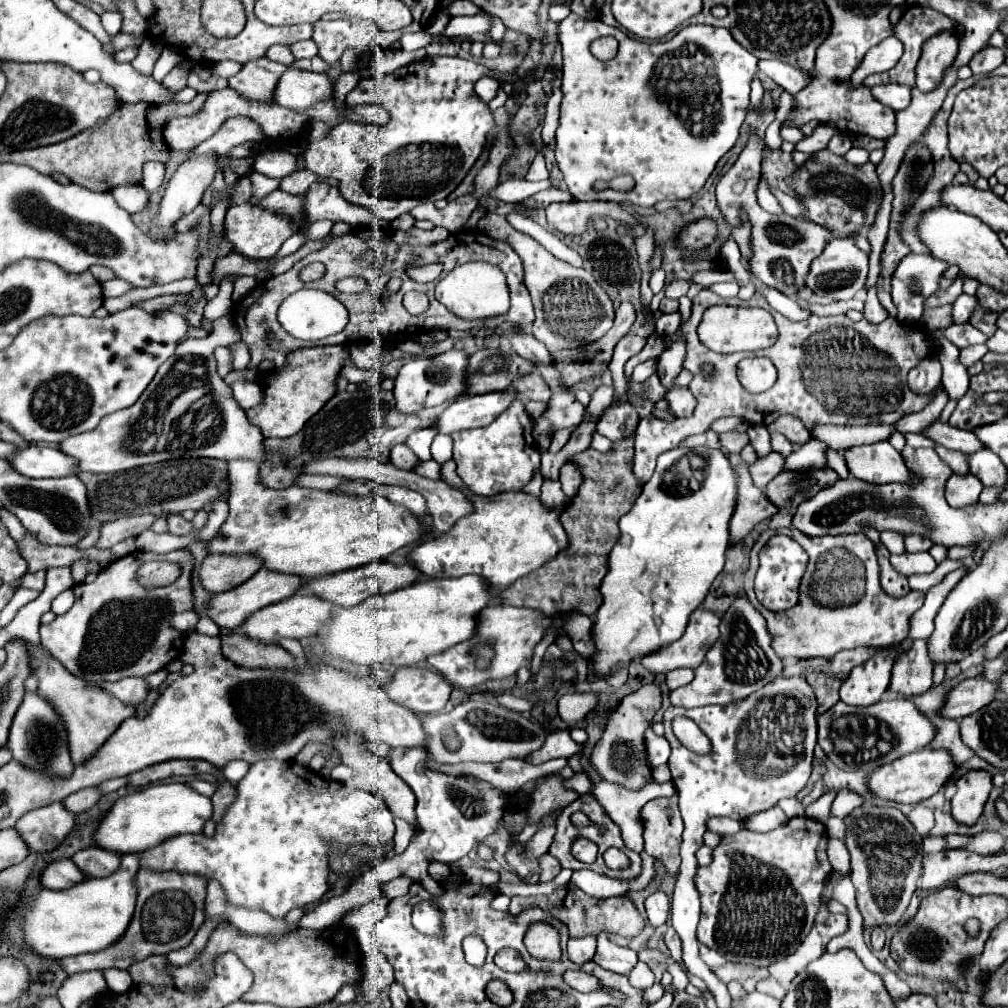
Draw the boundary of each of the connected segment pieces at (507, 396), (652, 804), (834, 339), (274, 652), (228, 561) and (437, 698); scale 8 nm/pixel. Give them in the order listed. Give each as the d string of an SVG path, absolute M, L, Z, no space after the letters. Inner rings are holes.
M507 389L507 391L491 391L469 399L461 399L443 411L443 415L435 421L435 427L443 435L463 431L463 429L487 427L517 397L519 397L517 391Z
M677 795L651 799L641 809L645 825L645 851L655 857L669 875L679 873L679 845L683 833L683 819L677 807Z
M699 293L693 299L691 319L681 325L681 331L687 337L687 357L683 367L695 375L689 383L689 389L697 399L697 407L693 409L691 417L675 417L667 421L649 415L639 421L635 437L635 473L643 481L651 479L655 471L655 459L661 453L677 447L689 435L707 431L709 425L719 417L735 415L753 425L769 425L769 417L793 413L807 427L813 427L817 423L891 425L903 415L925 409L933 401L935 393L941 389L939 385L931 393L921 395L913 393L907 387L907 373L935 353L935 339L925 329L919 329L919 325L903 327L903 323L893 317L877 325L869 323L867 319L853 323L845 315L811 315L807 321L791 323L777 311L769 309L777 323L779 339L769 349L753 355L769 357L779 369L779 379L767 393L761 393L759 397L751 395L749 391L743 391L743 385L735 375L737 363L743 357L749 357L749 353L719 355L721 359L717 359L717 353L709 351L703 343L695 343L695 331L701 323L705 309L717 303L727 301L715 293ZM703 365L713 367L711 377L703 375Z
M243 633L221 635L223 655L241 667L271 667L271 669L295 669L295 659L279 645L257 643Z
M209 555L201 569L201 583L211 593L229 591L249 577L253 577L263 567L257 555Z
M403 667L395 671L391 699L413 711L439 713L449 699L449 689L451 685L447 685L447 681L431 669Z

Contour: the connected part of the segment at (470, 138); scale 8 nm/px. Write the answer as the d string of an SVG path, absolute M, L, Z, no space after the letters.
M427 57L423 61L409 63L399 67L393 73L361 79L357 87L347 95L347 107L377 103L389 111L387 125L371 125L371 123L351 123L343 121L331 129L331 133L323 141L315 141L303 155L307 171L319 177L331 177L341 183L341 195L349 203L363 205L375 213L377 219L391 223L399 215L407 213L419 203L447 199L455 187L465 179L473 163L479 159L481 151L487 145L487 135L495 125L493 111L485 101L481 101L473 89L479 77L493 75L495 71L475 63L473 59L461 57Z

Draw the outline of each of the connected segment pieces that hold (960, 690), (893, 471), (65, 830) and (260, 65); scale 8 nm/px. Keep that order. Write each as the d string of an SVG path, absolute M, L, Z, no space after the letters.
M965 679L947 695L941 715L949 719L963 719L991 703L997 693L999 687L987 679Z
M889 441L873 445L849 447L845 453L849 473L869 483L903 483L909 481L909 471L903 457Z
M51 803L23 815L23 819L19 819L15 827L23 835L31 851L43 853L53 851L65 841L65 837L75 827L75 819L77 815L67 811L63 803Z
M261 57L245 63L237 75L229 77L229 87L239 91L239 95L247 97L247 101L273 103L275 87L285 71L287 67L269 61L267 57Z

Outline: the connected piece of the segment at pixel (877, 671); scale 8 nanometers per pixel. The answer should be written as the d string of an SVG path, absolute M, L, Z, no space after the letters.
M881 653L867 663L855 667L841 685L841 701L851 705L873 705L889 687L895 659Z

